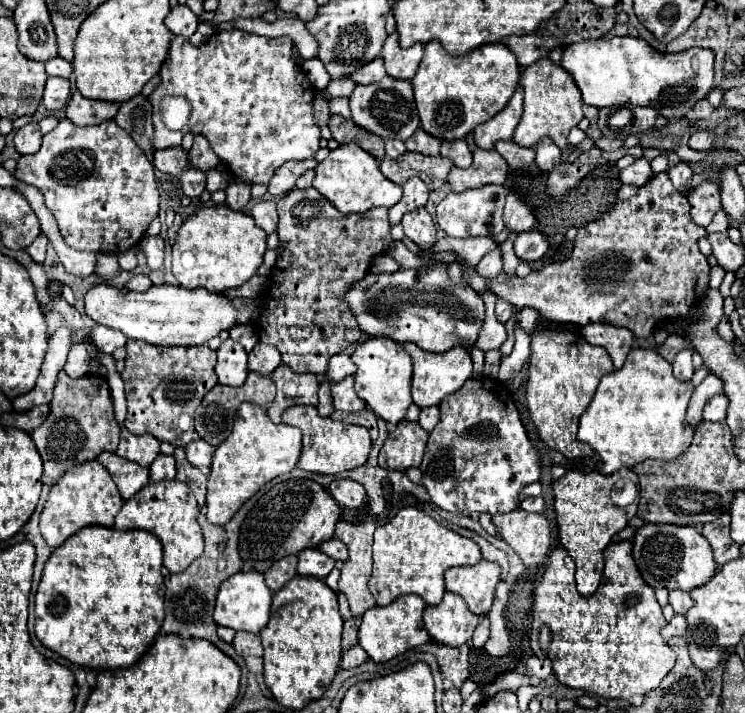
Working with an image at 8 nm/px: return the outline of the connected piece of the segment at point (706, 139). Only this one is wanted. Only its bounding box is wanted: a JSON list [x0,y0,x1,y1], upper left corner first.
[689,131,715,151]

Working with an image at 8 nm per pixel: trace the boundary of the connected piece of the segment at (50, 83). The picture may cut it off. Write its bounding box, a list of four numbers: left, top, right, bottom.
[43,77,69,111]

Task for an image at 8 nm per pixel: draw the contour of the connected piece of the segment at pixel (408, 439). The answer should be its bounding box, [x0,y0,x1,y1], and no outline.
[379,419,429,471]

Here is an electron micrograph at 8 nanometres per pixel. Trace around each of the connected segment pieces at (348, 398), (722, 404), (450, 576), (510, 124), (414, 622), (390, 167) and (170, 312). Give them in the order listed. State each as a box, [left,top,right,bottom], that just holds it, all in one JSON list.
[[331,377,367,411],[703,395,729,423],[445,561,501,617],[473,87,523,149],[359,595,429,663],[381,151,453,191],[85,283,263,345]]

